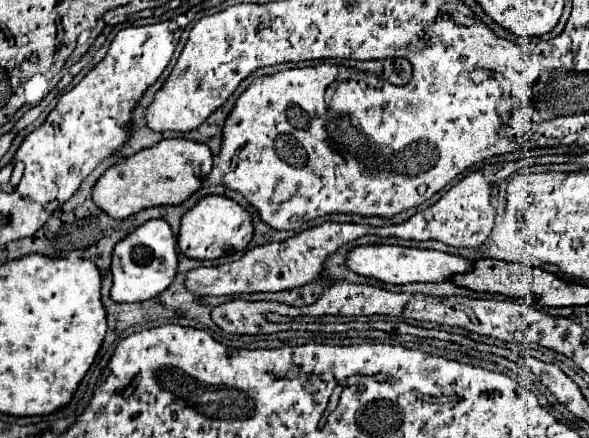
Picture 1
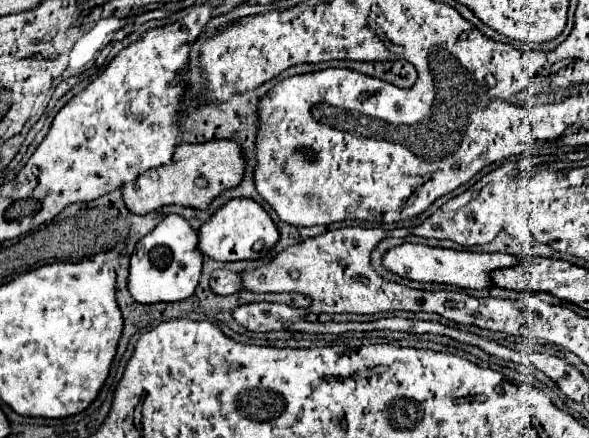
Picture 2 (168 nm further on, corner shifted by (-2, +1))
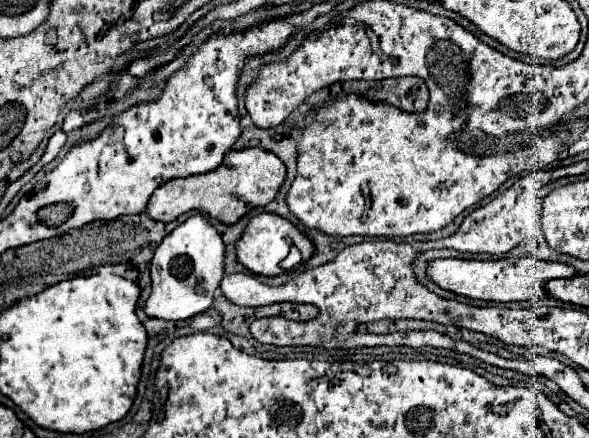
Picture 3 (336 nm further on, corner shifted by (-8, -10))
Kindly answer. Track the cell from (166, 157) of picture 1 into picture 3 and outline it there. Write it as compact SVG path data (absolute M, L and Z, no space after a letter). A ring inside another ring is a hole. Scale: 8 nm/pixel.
M258 147L230 151L224 155L222 163L216 169L184 179L170 179L162 187L158 187L146 205L146 215L154 221L168 223L186 211L200 211L212 219L218 219L220 223L232 225L246 211L270 203L276 197L284 175L286 169L282 161L270 151Z

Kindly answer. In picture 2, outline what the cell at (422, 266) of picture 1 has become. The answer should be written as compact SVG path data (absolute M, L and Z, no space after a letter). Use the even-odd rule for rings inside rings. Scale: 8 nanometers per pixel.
M402 244L402 246L388 250L384 256L384 266L398 276L406 276L416 282L438 282L438 284L458 286L458 288L472 288L472 290L484 290L484 288L494 286L492 270L502 270L508 266L516 266L520 262L522 262L522 258L514 256L514 254L446 250L446 248L432 248L426 244Z

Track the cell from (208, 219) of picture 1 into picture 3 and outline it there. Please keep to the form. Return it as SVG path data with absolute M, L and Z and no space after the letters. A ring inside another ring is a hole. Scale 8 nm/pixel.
M260 213L260 215L252 217L246 223L242 235L236 239L236 259L238 259L240 265L244 265L248 271L252 271L256 275L274 277L274 275L284 273L278 267L278 263L288 255L290 243L300 249L302 259L308 259L312 255L312 251L314 251L312 241L304 233L300 233L290 221L286 221L286 219L278 217L278 215L272 215L272 213Z

